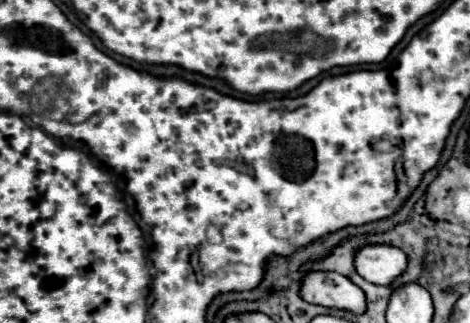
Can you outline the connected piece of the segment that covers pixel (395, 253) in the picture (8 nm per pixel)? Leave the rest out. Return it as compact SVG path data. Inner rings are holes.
M367 244L355 252L353 264L367 282L389 284L407 268L407 256L391 244Z

